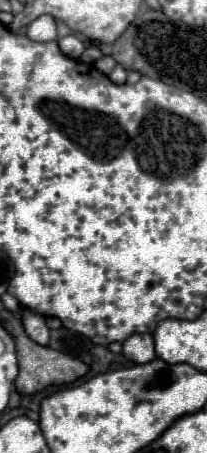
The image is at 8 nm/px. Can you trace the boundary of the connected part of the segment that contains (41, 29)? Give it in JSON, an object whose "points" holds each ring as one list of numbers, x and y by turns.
{"points":[[40,16,34,22,28,24,28,32,26,32,32,40,36,42,48,42,56,38,56,22,52,16]]}

